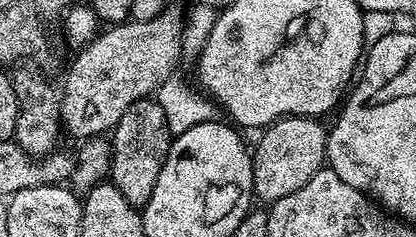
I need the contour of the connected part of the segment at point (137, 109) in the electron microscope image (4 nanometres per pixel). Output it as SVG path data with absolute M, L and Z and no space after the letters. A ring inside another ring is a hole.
M152 97L134 101L134 105L130 105L126 113L122 113L122 117L112 128L110 181L122 193L122 197L130 201L130 205L142 209L150 201L150 193L154 193L154 181L158 181L158 173L162 173L162 165L172 148L173 138L166 113L162 113L162 105Z

